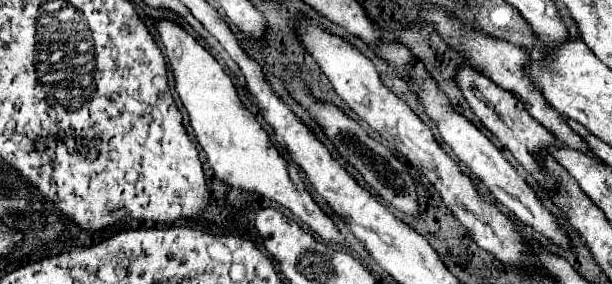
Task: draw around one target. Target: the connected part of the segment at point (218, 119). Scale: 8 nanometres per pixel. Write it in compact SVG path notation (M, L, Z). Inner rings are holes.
M155 18L153 28L157 30L167 60L173 68L175 90L179 94L181 104L189 112L189 120L195 132L199 146L205 150L207 160L215 172L215 176L231 184L239 190L253 192L265 196L285 208L289 208L297 218L301 218L315 234L319 234L325 242L343 244L345 238L337 230L337 226L327 218L327 214L317 206L311 194L305 190L305 184L299 174L289 178L287 162L271 144L267 132L255 120L255 116L243 106L237 96L237 90L231 78L225 74L221 64L211 56L207 48L203 48L181 24L171 22L167 18Z

